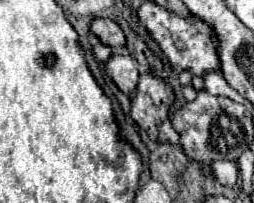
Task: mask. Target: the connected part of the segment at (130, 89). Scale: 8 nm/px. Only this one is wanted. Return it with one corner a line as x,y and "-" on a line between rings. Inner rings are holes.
112,53
106,61
106,73
124,95
134,95
138,87
138,61
130,55

